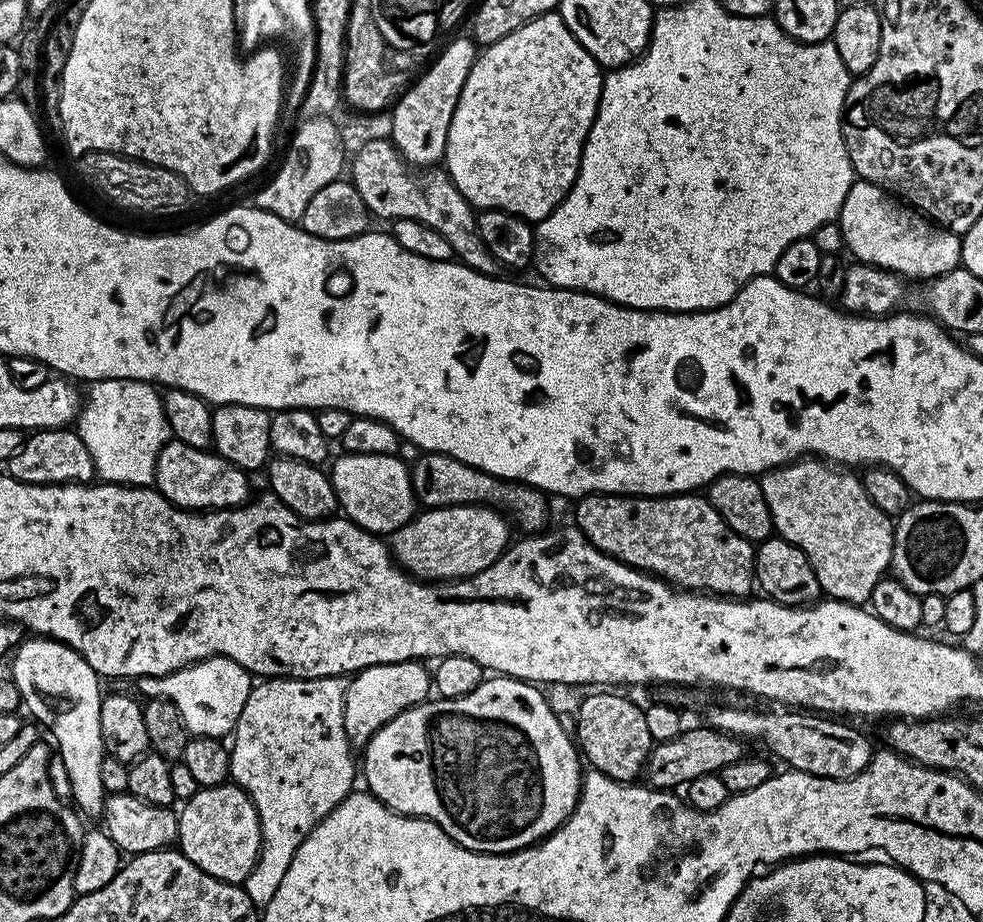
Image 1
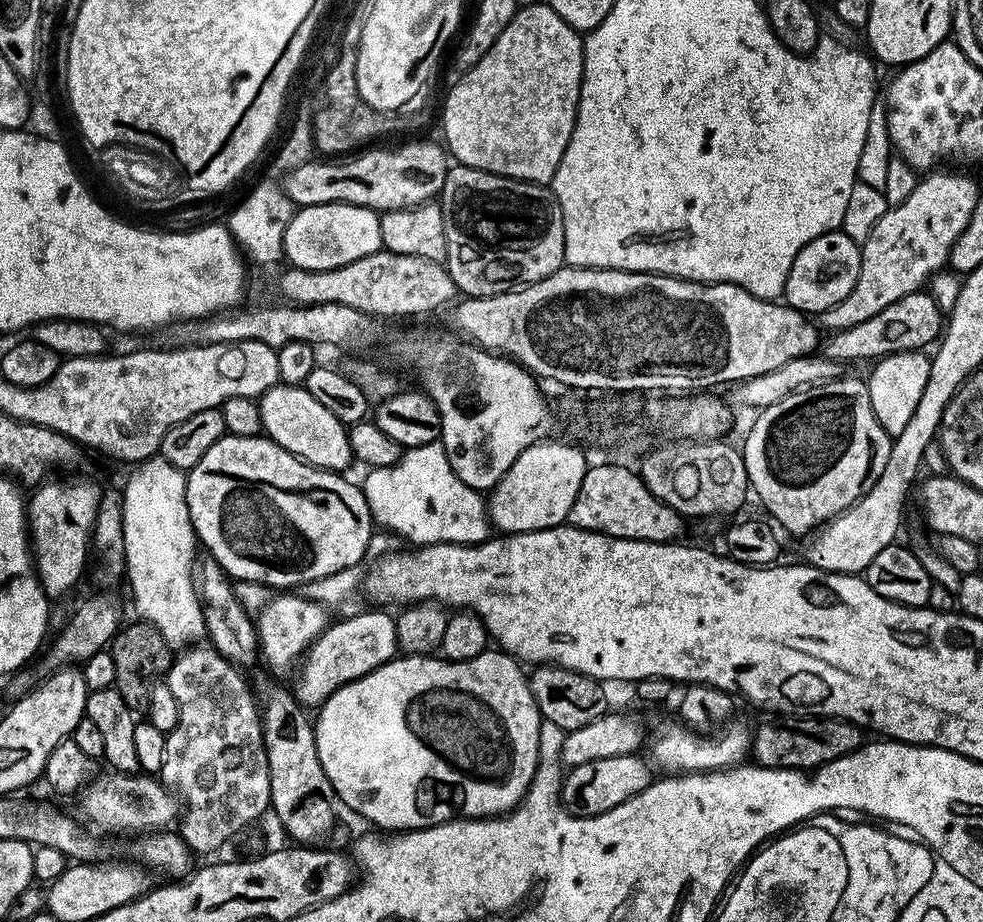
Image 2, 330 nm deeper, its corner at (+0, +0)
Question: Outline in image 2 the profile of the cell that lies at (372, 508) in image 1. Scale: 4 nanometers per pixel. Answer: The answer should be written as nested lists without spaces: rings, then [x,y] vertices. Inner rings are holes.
[[[275,384],[264,395],[259,397],[263,435],[282,446],[300,460],[313,464],[315,468],[326,468],[329,472],[343,473],[354,457],[348,441],[348,428],[341,424],[322,402],[314,398],[299,384]]]

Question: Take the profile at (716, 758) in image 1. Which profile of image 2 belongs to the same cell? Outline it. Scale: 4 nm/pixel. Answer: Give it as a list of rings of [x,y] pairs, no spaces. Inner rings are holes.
[[[640,754],[612,758],[598,758],[597,761],[585,762],[569,767],[560,781],[560,802],[563,811],[574,816],[597,816],[614,810],[622,802],[642,794],[654,782],[654,768]]]

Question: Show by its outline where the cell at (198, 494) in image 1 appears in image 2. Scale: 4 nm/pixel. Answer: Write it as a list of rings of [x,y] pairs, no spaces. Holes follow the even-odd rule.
[[[225,434],[206,454],[202,454],[202,462],[198,462],[186,472],[186,506],[192,519],[192,531],[195,532],[197,541],[202,545],[211,559],[218,562],[218,566],[233,581],[245,580],[246,582],[264,584],[271,590],[294,590],[299,584],[308,583],[314,579],[326,578],[336,571],[346,570],[355,564],[361,563],[368,555],[368,543],[374,533],[374,523],[370,508],[367,506],[366,494],[359,483],[351,484],[347,475],[339,472],[329,472],[326,468],[315,468],[305,460],[300,460],[290,454],[282,446],[278,446],[267,436],[236,436]]]

